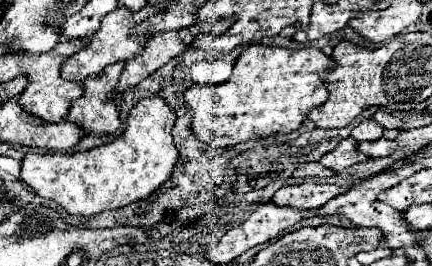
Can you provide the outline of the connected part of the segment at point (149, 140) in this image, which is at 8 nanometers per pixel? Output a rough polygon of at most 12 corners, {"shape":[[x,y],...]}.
{"shape":[[161,97],[115,141],[29,153],[21,181],[71,215],[149,197],[179,153]]}

